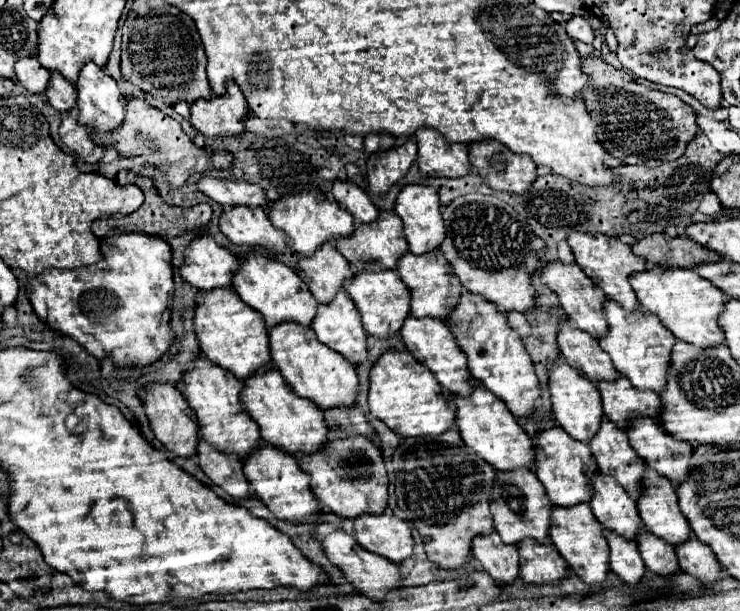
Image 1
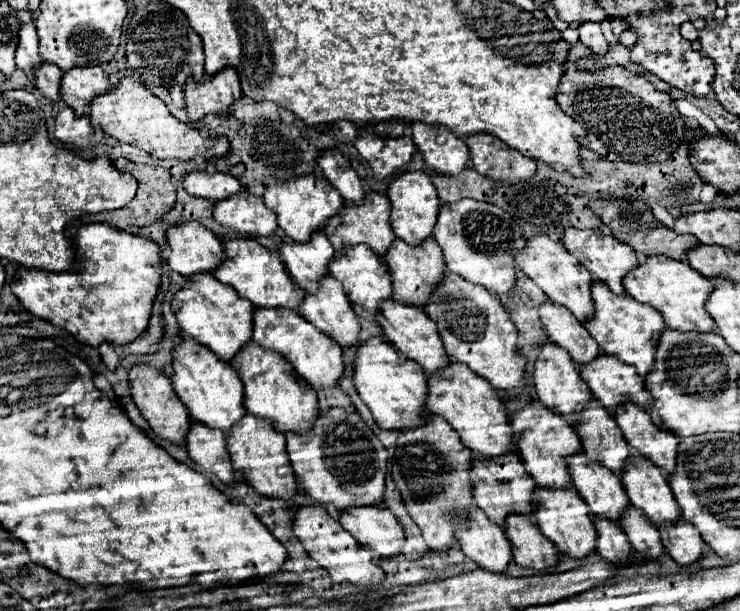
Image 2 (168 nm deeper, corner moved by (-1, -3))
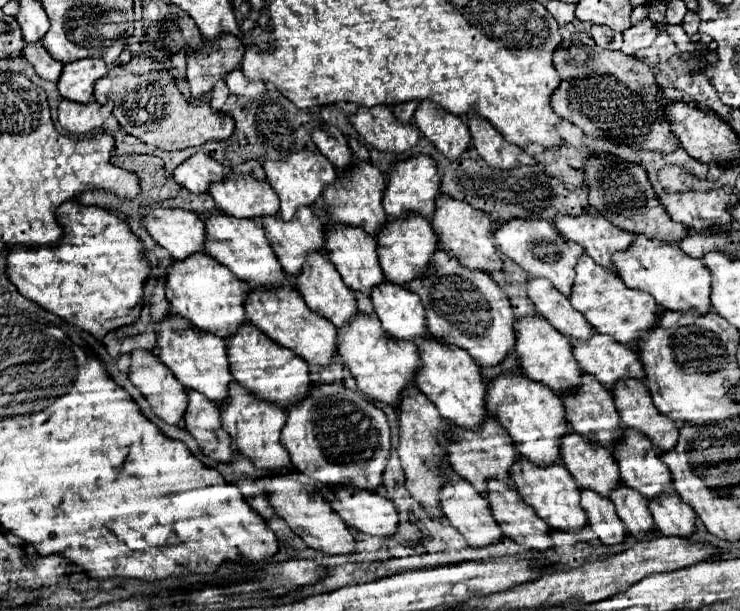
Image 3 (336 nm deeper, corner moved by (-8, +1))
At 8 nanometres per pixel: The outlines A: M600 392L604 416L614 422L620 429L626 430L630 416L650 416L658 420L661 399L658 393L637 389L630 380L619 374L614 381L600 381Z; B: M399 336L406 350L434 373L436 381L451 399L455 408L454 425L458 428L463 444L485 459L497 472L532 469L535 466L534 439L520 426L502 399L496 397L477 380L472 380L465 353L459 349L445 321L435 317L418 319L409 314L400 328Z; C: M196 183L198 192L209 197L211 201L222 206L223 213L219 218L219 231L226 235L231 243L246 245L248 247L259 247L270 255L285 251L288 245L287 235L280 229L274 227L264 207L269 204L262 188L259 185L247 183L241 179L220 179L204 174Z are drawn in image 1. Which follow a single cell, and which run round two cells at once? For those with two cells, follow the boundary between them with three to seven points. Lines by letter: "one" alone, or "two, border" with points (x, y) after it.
A: one
B: two, border (478, 384), (475, 383), (472, 386), (473, 389), (466, 396), (450, 393), (448, 395)
C: two, border (263, 208), (245, 204), (234, 204), (224, 209)

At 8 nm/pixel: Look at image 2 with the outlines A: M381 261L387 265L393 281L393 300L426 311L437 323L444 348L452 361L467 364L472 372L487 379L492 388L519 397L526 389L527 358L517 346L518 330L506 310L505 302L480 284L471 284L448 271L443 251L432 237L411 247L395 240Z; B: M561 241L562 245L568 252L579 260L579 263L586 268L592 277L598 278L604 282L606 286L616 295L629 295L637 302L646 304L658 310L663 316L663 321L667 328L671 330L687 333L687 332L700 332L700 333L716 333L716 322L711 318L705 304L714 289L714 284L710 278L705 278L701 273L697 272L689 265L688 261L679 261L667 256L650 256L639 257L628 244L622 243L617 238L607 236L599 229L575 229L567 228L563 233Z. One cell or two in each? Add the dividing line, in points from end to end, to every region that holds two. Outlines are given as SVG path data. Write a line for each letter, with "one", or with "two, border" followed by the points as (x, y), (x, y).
A: two, border (447, 270), (431, 293), (424, 309)
B: two, border (639, 257), (638, 264), (622, 279), (622, 285), (626, 294)

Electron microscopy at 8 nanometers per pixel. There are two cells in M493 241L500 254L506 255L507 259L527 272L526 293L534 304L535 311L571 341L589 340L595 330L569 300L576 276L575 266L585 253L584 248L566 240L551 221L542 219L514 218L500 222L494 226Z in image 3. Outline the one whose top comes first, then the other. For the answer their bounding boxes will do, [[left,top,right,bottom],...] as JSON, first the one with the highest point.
[[493,218,585,296],[526,276,594,341]]

